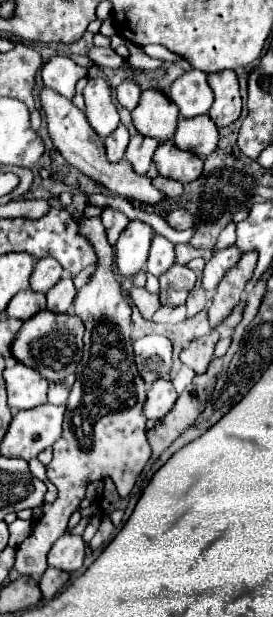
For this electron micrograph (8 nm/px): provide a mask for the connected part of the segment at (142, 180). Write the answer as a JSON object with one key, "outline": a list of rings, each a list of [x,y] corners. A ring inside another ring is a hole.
{"outline":[[[44,86],[40,90],[40,104],[42,104],[42,112],[46,116],[48,136],[50,136],[52,144],[54,144],[54,148],[64,156],[64,160],[68,164],[72,164],[74,168],[82,170],[86,176],[102,182],[112,194],[120,194],[124,198],[142,200],[146,204],[160,204],[160,202],[166,200],[166,196],[158,188],[154,188],[150,176],[148,174],[136,174],[128,160],[122,160],[118,164],[108,162],[106,152],[104,152],[104,140],[100,144],[100,136],[88,124],[84,112],[78,110],[68,98],[64,98],[58,92],[52,92],[50,88]]]}

